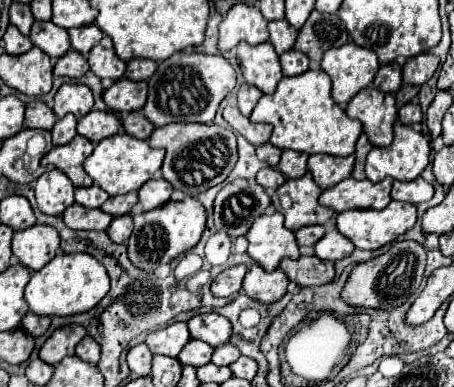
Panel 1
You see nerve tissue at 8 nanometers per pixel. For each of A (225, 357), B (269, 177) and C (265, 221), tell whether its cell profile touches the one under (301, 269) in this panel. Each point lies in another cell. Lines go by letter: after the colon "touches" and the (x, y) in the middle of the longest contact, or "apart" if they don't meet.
A: apart
B: apart
C: touches (288, 258)

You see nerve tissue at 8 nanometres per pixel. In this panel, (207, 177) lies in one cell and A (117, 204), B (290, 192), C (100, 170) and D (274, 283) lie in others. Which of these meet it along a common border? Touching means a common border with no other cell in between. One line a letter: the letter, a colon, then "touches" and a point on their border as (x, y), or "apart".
A: apart
B: apart
C: touches (158, 147)
D: apart

